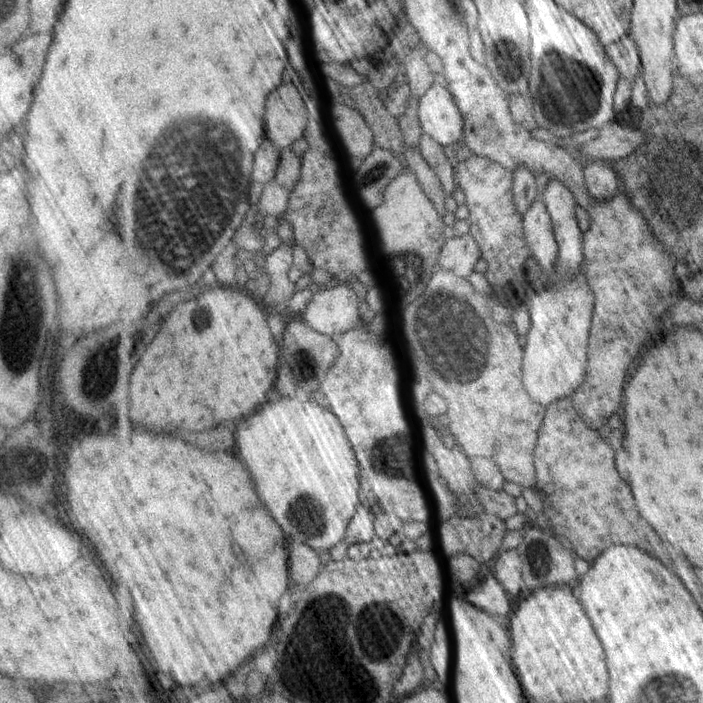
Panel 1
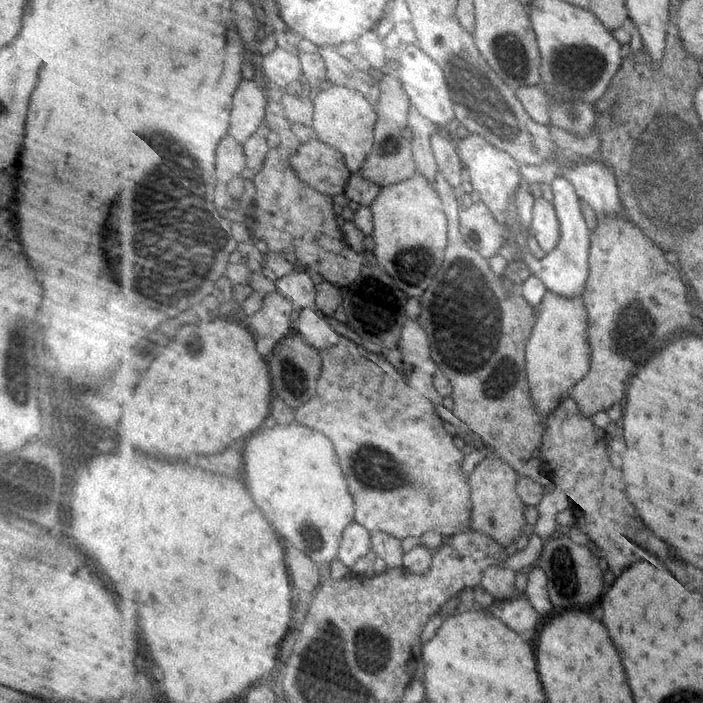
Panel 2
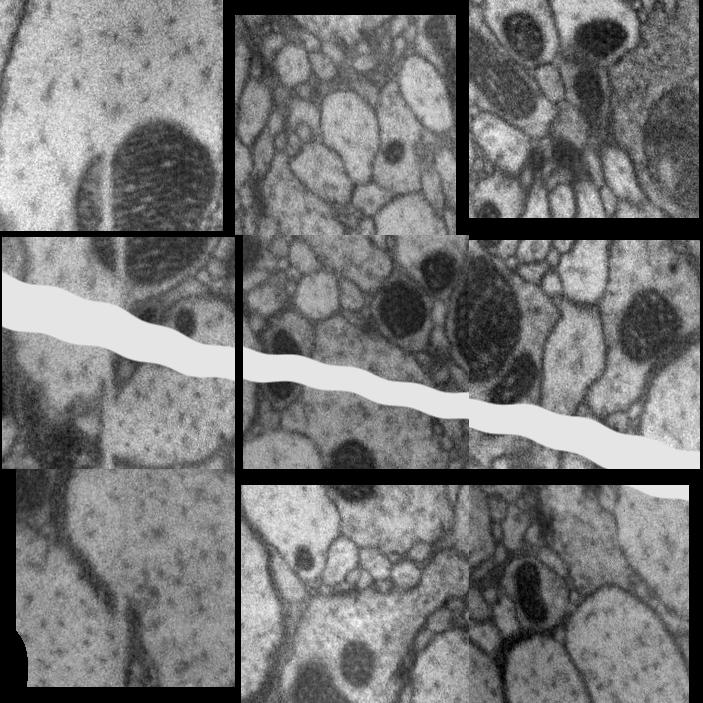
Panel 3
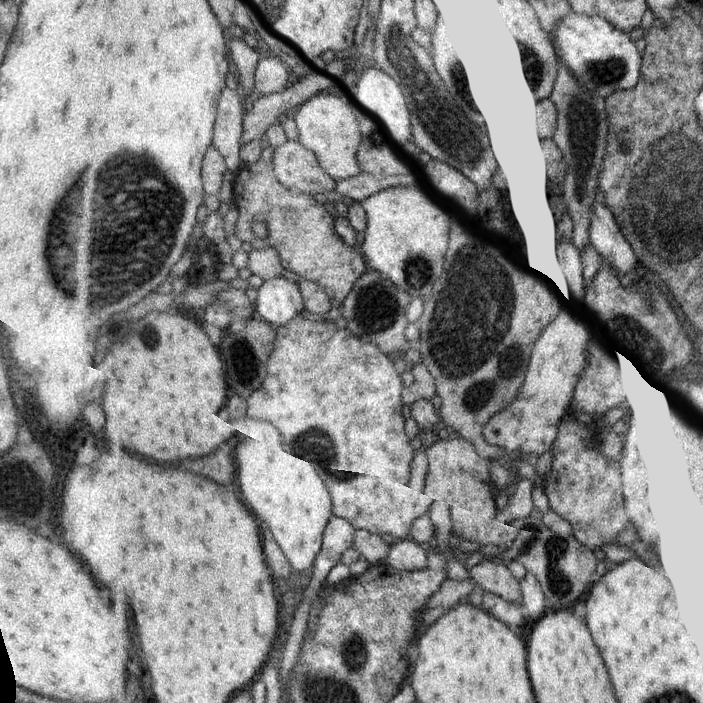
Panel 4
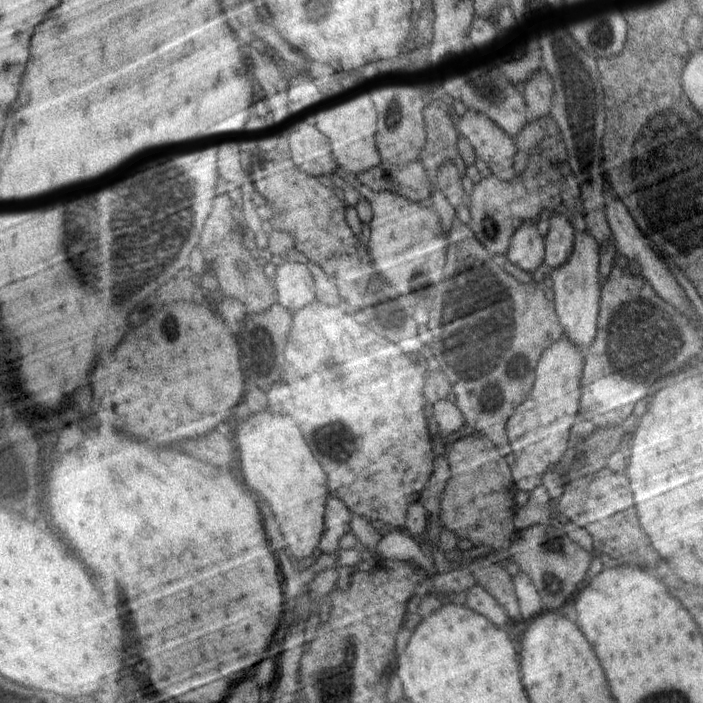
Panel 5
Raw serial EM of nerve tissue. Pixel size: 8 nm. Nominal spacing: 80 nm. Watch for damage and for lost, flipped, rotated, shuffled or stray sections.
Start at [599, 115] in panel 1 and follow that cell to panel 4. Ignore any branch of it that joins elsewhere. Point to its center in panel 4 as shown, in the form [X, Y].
[606, 60]

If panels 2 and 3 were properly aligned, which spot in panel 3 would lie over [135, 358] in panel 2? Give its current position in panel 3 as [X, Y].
[116, 366]

